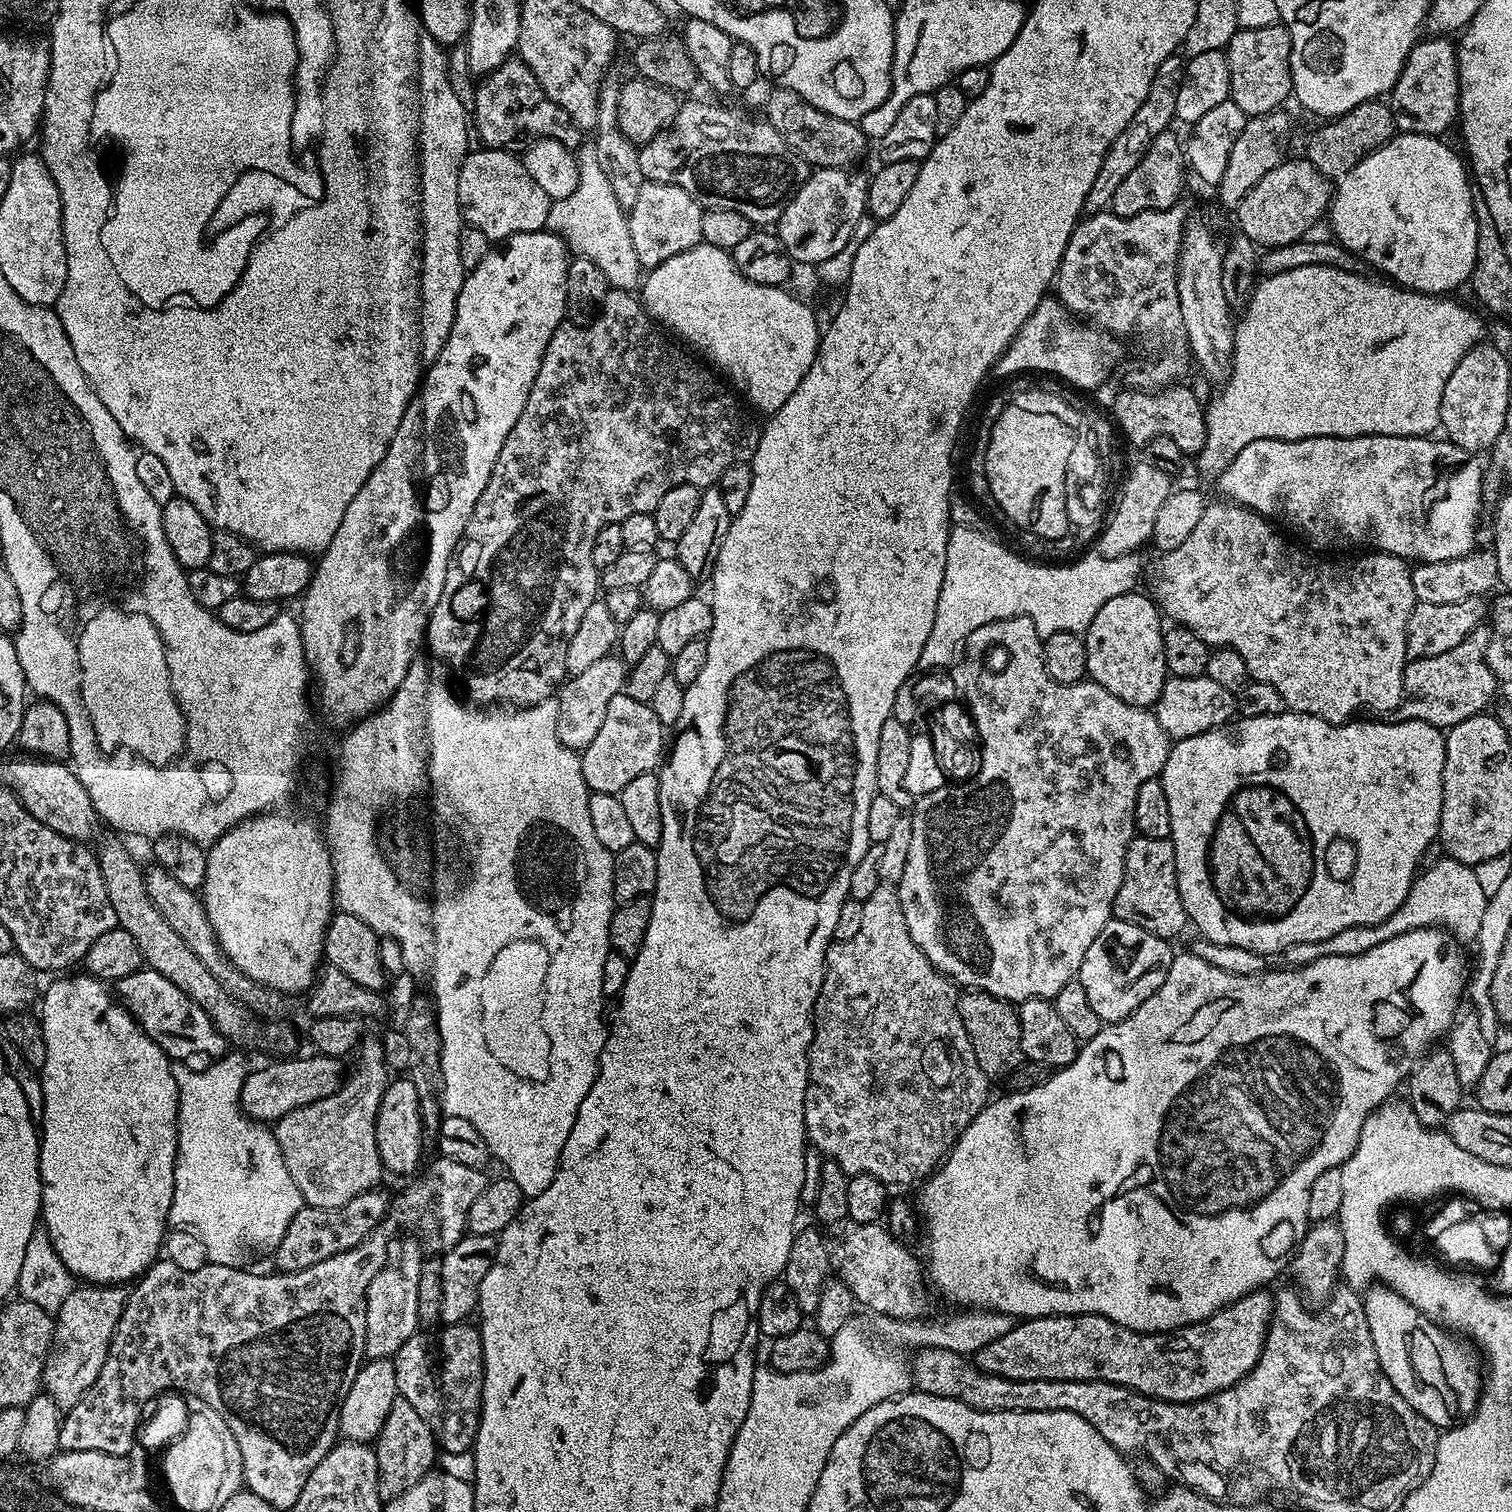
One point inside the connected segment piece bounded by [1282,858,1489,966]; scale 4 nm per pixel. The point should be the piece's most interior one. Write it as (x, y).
(1450, 895)

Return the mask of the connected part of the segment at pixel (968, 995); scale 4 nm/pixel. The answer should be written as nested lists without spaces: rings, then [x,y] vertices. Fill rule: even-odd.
[[[964,990],[959,993],[956,1005],[962,1026],[966,1026],[970,1046],[974,1046],[974,1058],[978,1058],[978,1066],[982,1066],[988,1077],[1006,1078],[1019,1064],[1025,1063],[1020,1013],[1009,1001],[994,994]]]

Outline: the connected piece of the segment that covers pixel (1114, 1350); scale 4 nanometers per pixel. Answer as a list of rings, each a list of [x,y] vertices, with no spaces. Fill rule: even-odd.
[[[1268,1290],[1251,1292],[1242,1298],[1238,1298],[1233,1304],[1228,1305],[1227,1308],[1218,1310],[1210,1318],[1199,1320],[1196,1324],[1187,1324],[1181,1328],[1171,1328],[1168,1332],[1135,1332],[1126,1326],[1118,1326],[1118,1322],[1114,1322],[1110,1318],[1095,1316],[1094,1314],[1024,1318],[1010,1329],[1009,1332],[1002,1334],[1002,1338],[994,1338],[994,1342],[982,1346],[982,1350],[975,1352],[974,1363],[976,1367],[984,1372],[989,1372],[1002,1378],[1010,1378],[1011,1380],[1105,1380],[1123,1388],[1132,1388],[1144,1396],[1151,1396],[1153,1400],[1164,1400],[1168,1404],[1193,1404],[1196,1400],[1204,1400],[1208,1396],[1213,1396],[1216,1392],[1221,1392],[1230,1386],[1234,1386],[1247,1372],[1254,1370],[1254,1366],[1264,1349],[1264,1339],[1268,1337],[1268,1325],[1272,1322],[1273,1303],[1274,1296],[1271,1291],[1269,1293]]]

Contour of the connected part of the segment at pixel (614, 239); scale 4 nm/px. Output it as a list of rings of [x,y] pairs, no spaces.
[[[581,143],[576,152],[576,161],[579,172],[578,186],[574,188],[574,194],[570,194],[570,198],[552,202],[547,231],[564,237],[569,253],[596,263],[613,289],[635,289],[641,283],[642,269],[638,254],[634,250],[634,242],[630,238],[628,212],[618,206],[618,197],[610,187],[602,166],[598,166],[595,143]]]

